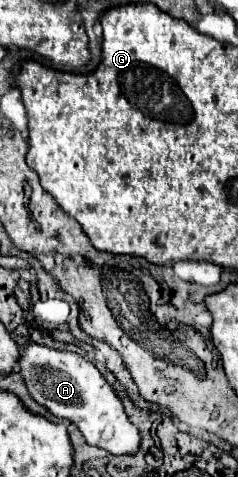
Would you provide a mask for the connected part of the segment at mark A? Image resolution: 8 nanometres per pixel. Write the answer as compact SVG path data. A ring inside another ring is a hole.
M27 342L19 356L19 374L35 402L43 404L57 418L71 420L85 436L87 444L105 448L109 454L133 454L139 448L139 432L129 422L115 390L101 372L77 352L55 350Z

